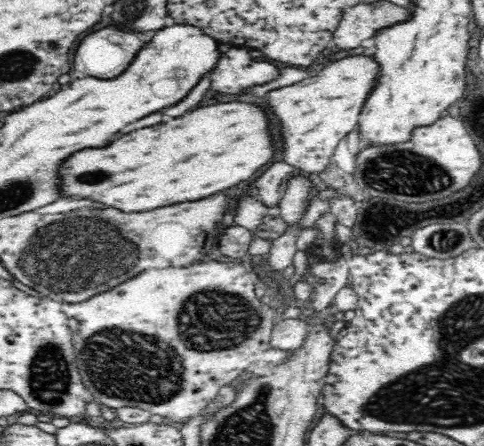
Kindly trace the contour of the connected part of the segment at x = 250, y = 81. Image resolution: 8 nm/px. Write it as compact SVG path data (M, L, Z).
M233 47L225 53L220 54L220 59L214 68L215 72L211 72L211 88L223 94L237 94L243 92L251 86L259 86L259 84L267 84L271 80L275 80L279 76L279 68L275 64L269 64L267 61L257 61L249 55L249 49L241 47Z

